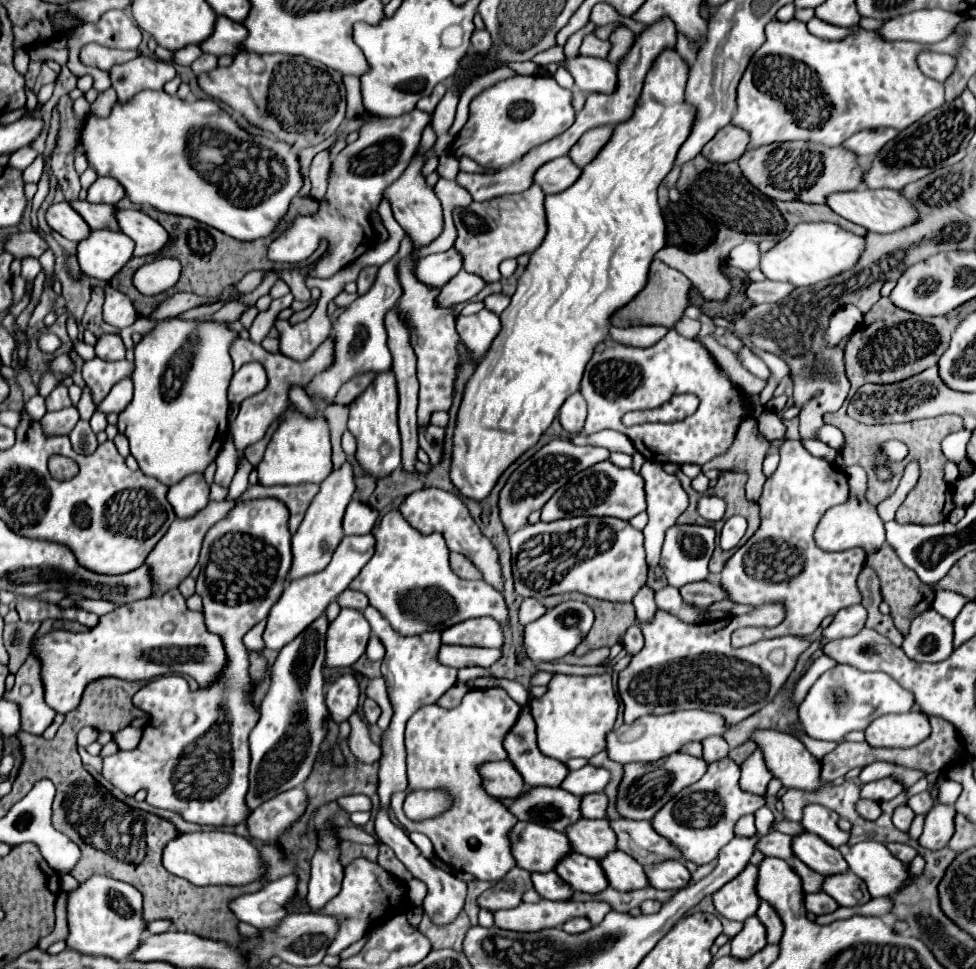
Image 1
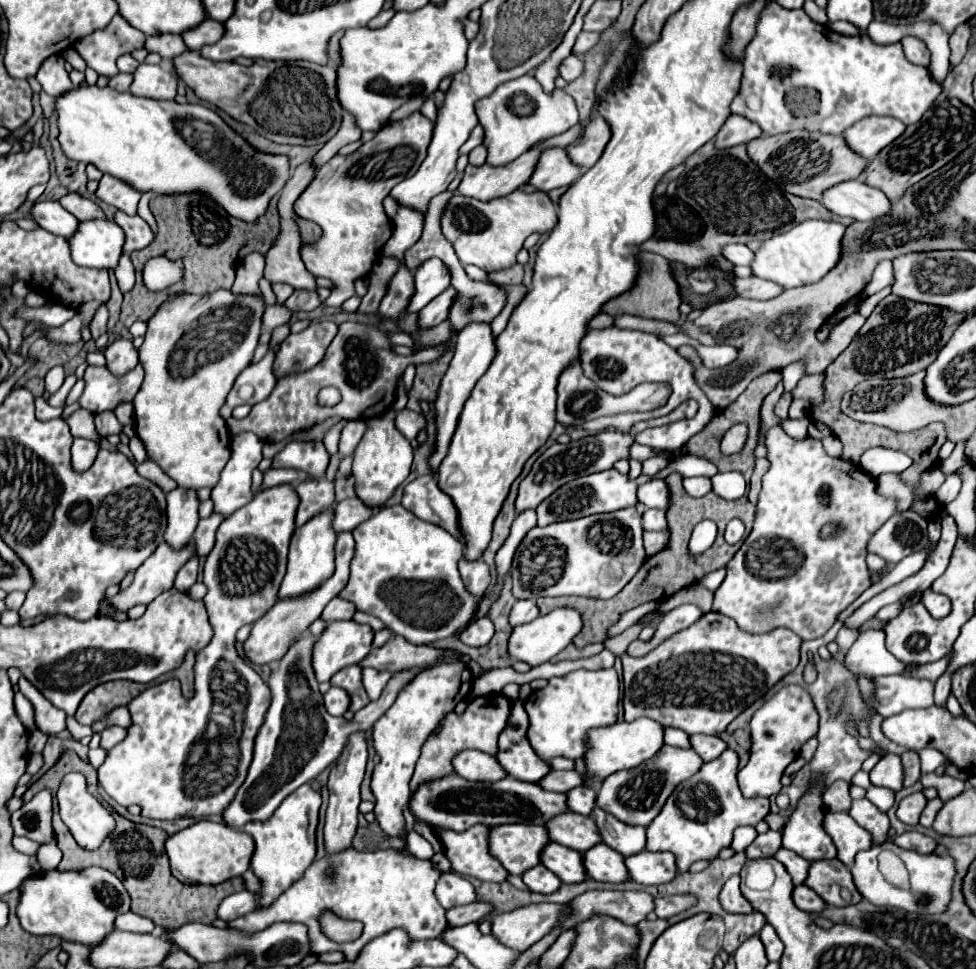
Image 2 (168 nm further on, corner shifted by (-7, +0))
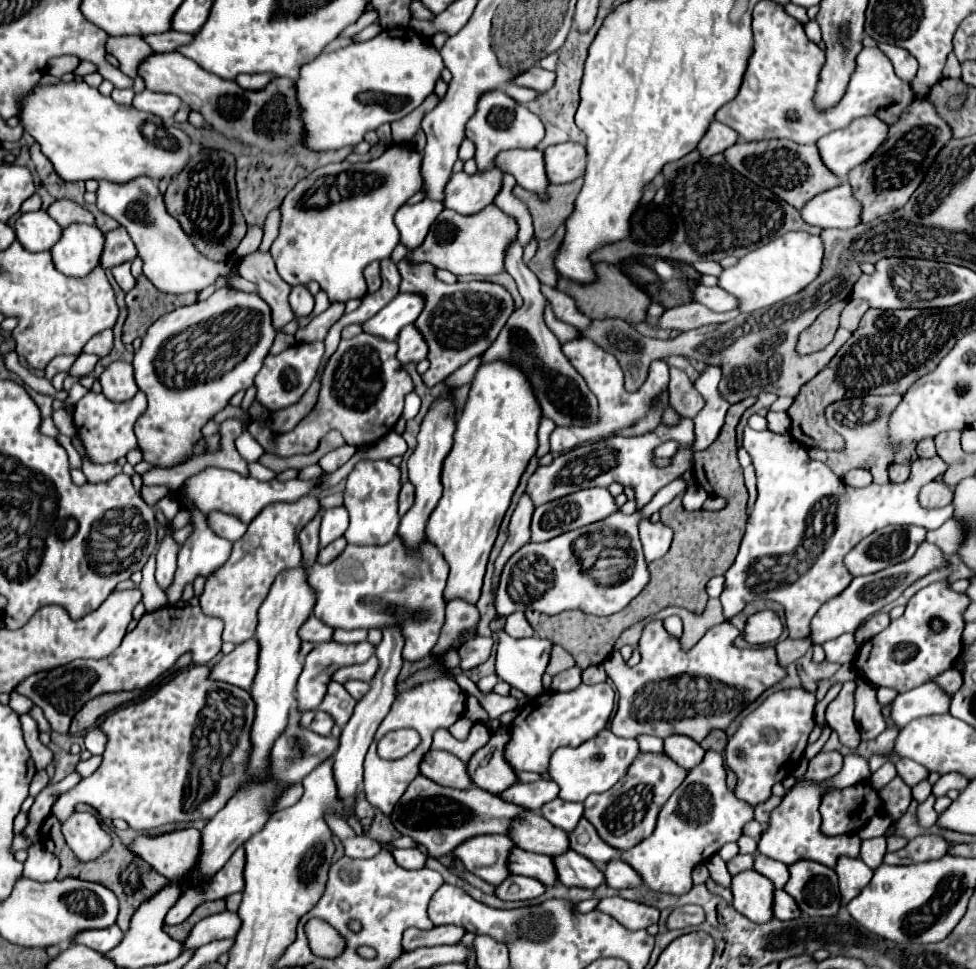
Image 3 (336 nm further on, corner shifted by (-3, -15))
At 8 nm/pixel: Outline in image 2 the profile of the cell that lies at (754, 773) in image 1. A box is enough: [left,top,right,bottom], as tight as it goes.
[737,686,817,798]

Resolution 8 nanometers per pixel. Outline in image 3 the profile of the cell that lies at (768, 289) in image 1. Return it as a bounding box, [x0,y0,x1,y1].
[691,285,737,311]

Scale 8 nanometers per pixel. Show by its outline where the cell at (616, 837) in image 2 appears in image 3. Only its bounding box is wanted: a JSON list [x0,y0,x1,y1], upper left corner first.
[569,819,621,867]

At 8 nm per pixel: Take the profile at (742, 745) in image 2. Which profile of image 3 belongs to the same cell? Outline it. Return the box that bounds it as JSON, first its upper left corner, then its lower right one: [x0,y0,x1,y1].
[701,729,727,755]

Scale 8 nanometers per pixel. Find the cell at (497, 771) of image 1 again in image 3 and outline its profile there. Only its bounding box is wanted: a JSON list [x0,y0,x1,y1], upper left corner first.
[419,749,471,789]

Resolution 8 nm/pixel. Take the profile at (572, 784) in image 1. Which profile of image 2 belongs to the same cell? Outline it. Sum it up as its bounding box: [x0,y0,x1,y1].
[539,770,583,792]

